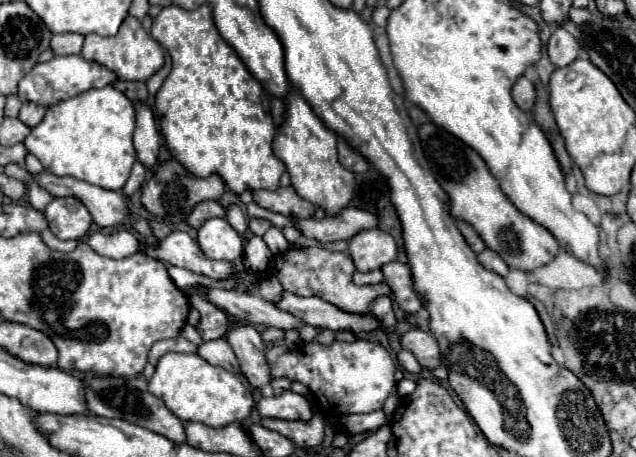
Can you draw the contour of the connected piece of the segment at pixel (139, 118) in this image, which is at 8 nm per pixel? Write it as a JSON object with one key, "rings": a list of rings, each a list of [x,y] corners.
{"rings":[[[138,102],[134,106],[136,106],[136,130],[134,130],[136,156],[138,162],[142,162],[146,168],[154,168],[158,162],[158,148],[160,148],[156,120],[146,104]]]}

